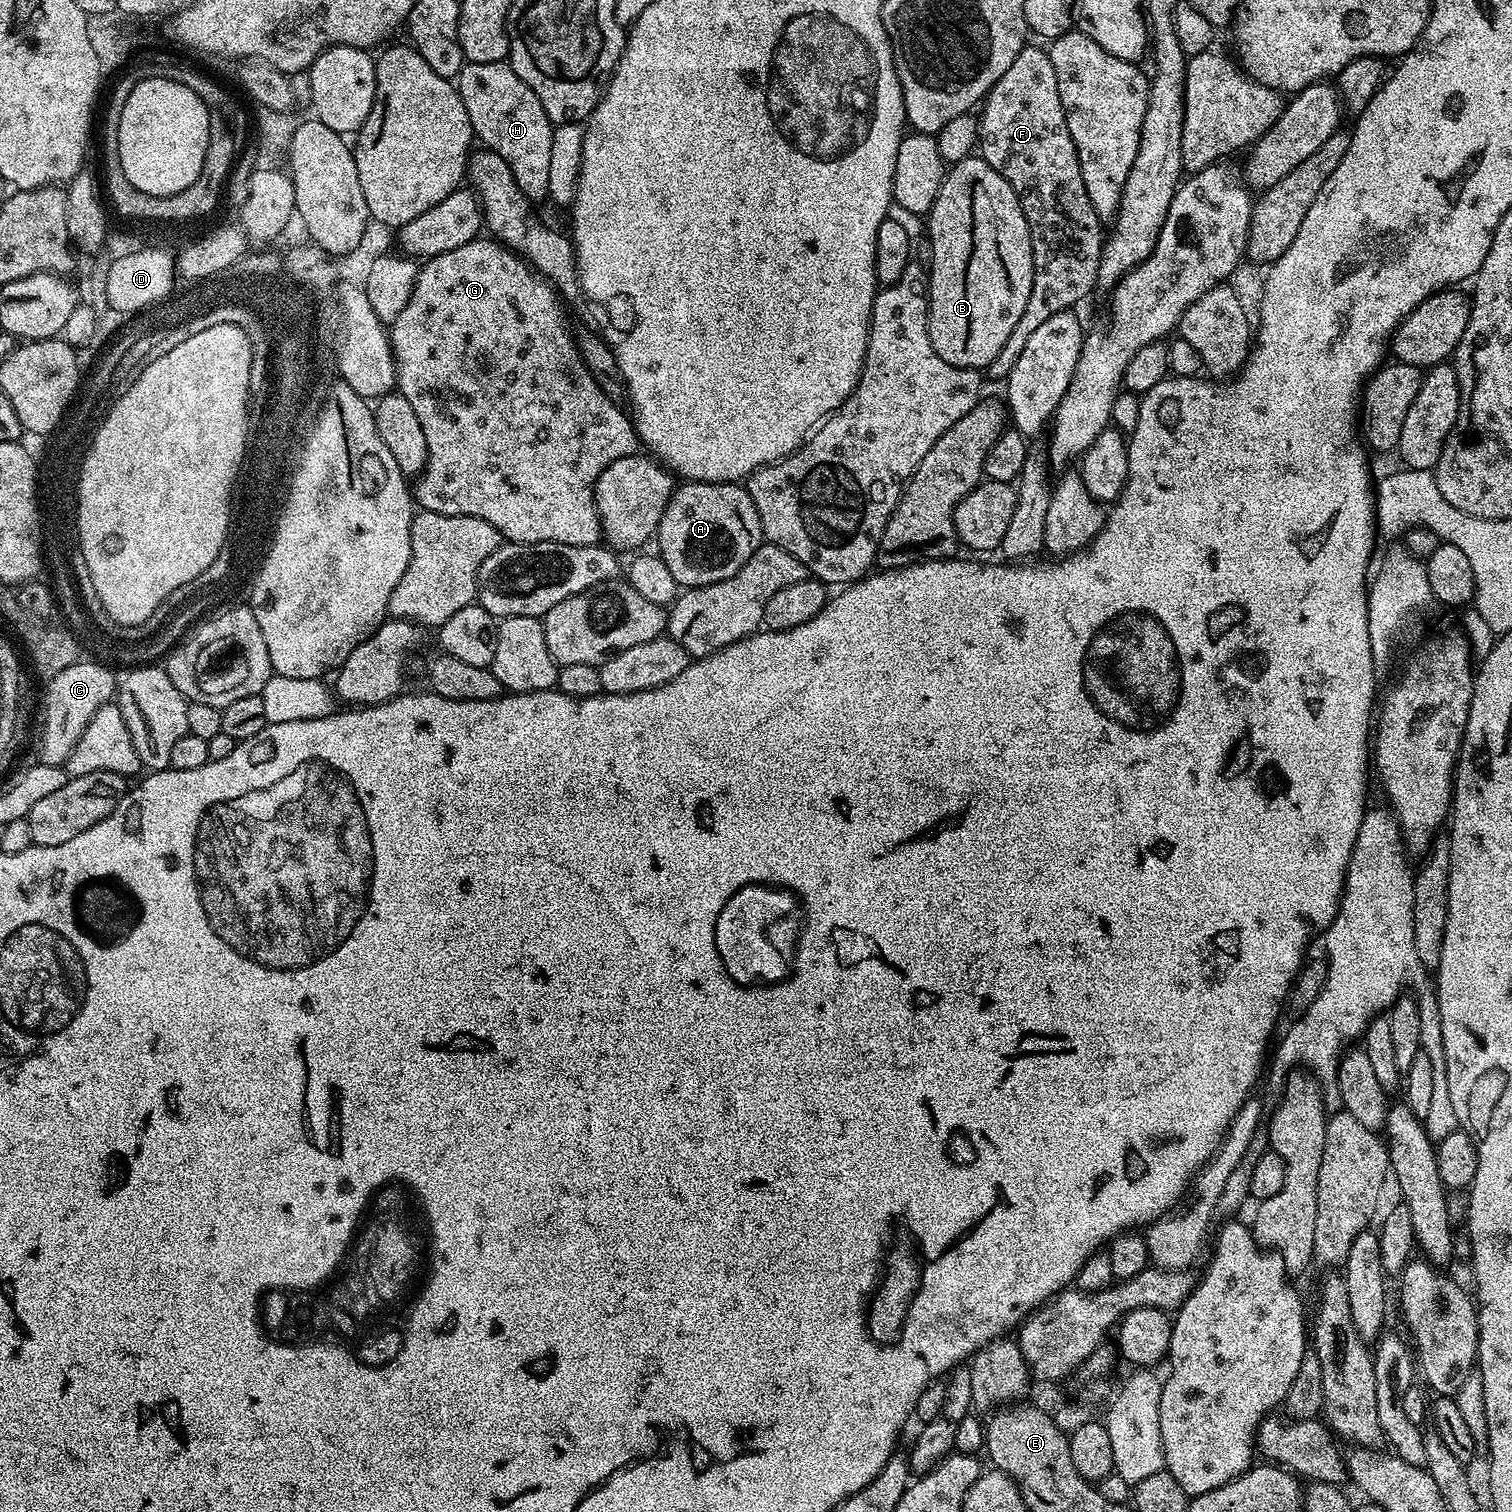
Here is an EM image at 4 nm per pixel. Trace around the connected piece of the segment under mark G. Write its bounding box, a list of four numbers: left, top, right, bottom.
[390,238,638,546]

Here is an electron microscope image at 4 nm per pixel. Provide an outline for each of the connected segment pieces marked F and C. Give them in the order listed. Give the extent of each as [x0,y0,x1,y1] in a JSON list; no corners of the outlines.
[[978,47,1106,378],[39,662,118,766]]

